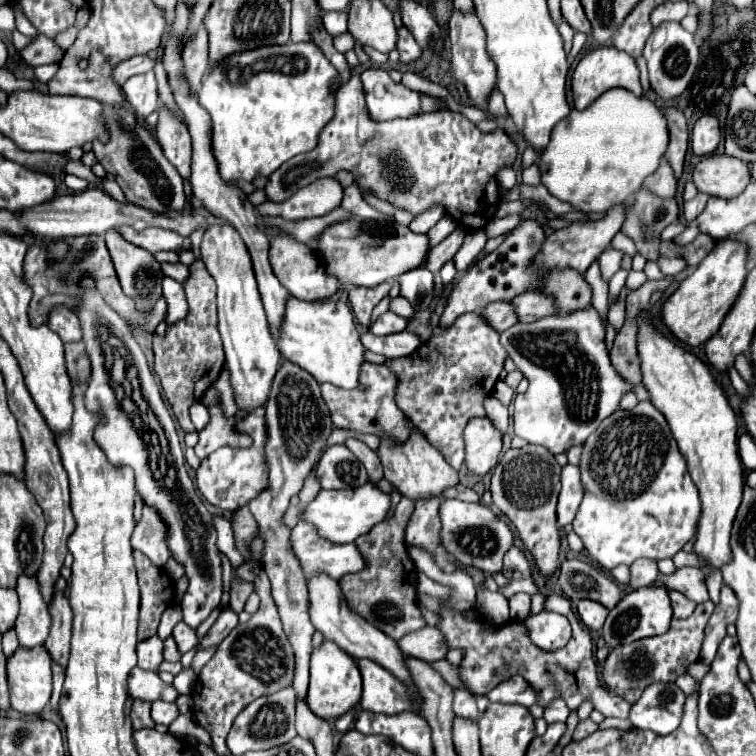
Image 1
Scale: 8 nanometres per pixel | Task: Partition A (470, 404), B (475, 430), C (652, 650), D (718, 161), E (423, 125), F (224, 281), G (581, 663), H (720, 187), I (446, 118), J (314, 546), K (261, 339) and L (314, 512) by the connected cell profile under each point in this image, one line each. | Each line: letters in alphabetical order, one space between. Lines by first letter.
A
B
C
D H
E I
F K
G
J
L

